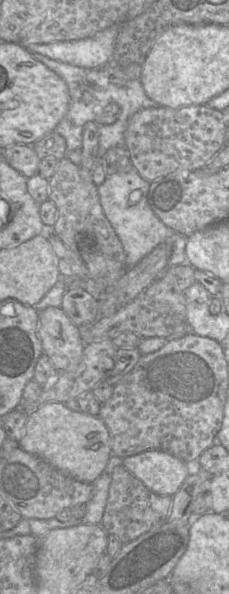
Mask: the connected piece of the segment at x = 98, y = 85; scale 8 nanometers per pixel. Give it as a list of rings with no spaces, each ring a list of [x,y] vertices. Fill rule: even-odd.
[[[29,52],[30,56],[35,60],[43,63],[50,70],[55,72],[66,83],[69,91],[69,105],[66,115],[58,123],[55,132],[60,134],[66,140],[67,152],[80,150],[83,141],[83,127],[89,122],[96,122],[106,105],[117,103],[120,107],[120,116],[133,111],[133,107],[137,106],[140,110],[153,106],[153,102],[146,95],[140,80],[128,82],[125,86],[117,86],[113,84],[105,71],[102,69],[81,68],[67,63],[52,60],[46,56],[36,52]]]

